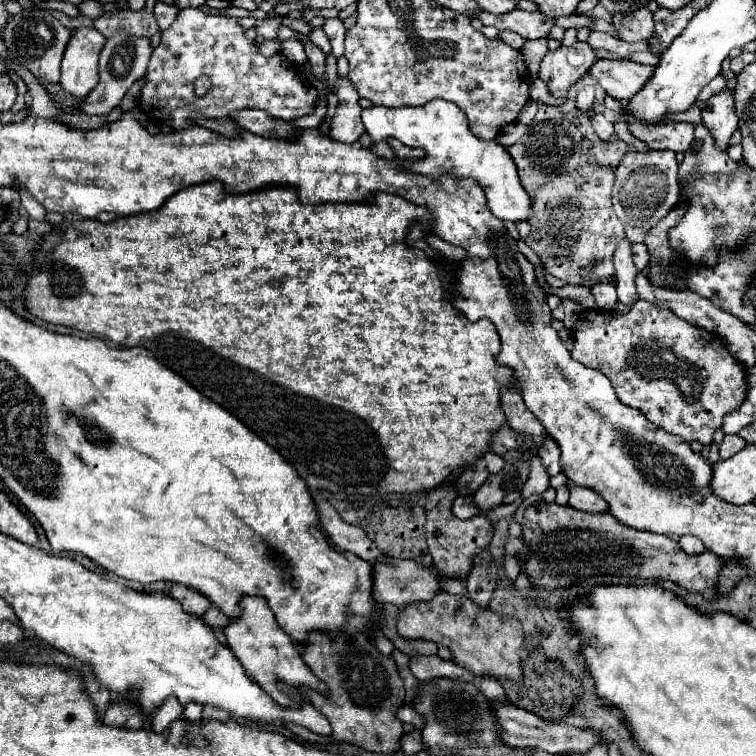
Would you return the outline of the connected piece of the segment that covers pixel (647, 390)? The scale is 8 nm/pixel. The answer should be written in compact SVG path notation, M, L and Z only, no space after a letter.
M638 300L626 314L582 310L572 326L572 338L572 358L588 368L600 370L612 382L622 404L638 408L652 424L682 436L686 442L698 440L700 444L712 444L712 434L722 428L722 418L744 402L744 366L728 352L720 336L688 324L664 306Z

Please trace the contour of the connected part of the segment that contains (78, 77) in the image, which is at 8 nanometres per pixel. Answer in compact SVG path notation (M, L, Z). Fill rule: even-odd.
M80 26L72 32L62 60L60 84L66 92L84 100L98 84L98 56L106 38L94 26Z

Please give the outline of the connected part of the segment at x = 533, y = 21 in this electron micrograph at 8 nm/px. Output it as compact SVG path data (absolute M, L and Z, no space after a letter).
M512 10L508 14L488 14L480 12L476 16L482 20L484 26L496 26L498 30L512 30L518 32L526 40L536 40L536 38L548 38L550 28L554 26L554 18L544 16L542 12L526 12L526 10Z

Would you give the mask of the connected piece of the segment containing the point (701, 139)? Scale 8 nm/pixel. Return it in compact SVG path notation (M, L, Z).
M704 124L696 126L694 142L690 150L684 154L684 160L678 168L680 178L688 174L714 174L714 172L736 172L740 168L738 162L732 162L728 152L724 148L718 148L714 142L714 136Z

